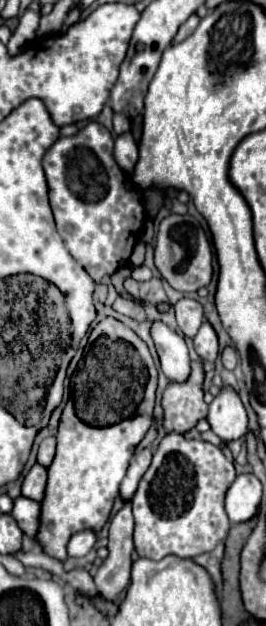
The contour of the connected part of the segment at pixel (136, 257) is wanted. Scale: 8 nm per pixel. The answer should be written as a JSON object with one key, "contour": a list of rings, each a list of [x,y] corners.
{"contour":[[[138,241],[139,243],[135,244],[136,247],[134,247],[133,252],[129,258],[129,264],[132,267],[139,267],[143,264],[145,259],[145,253],[146,253],[146,243],[143,243],[143,241]]]}

